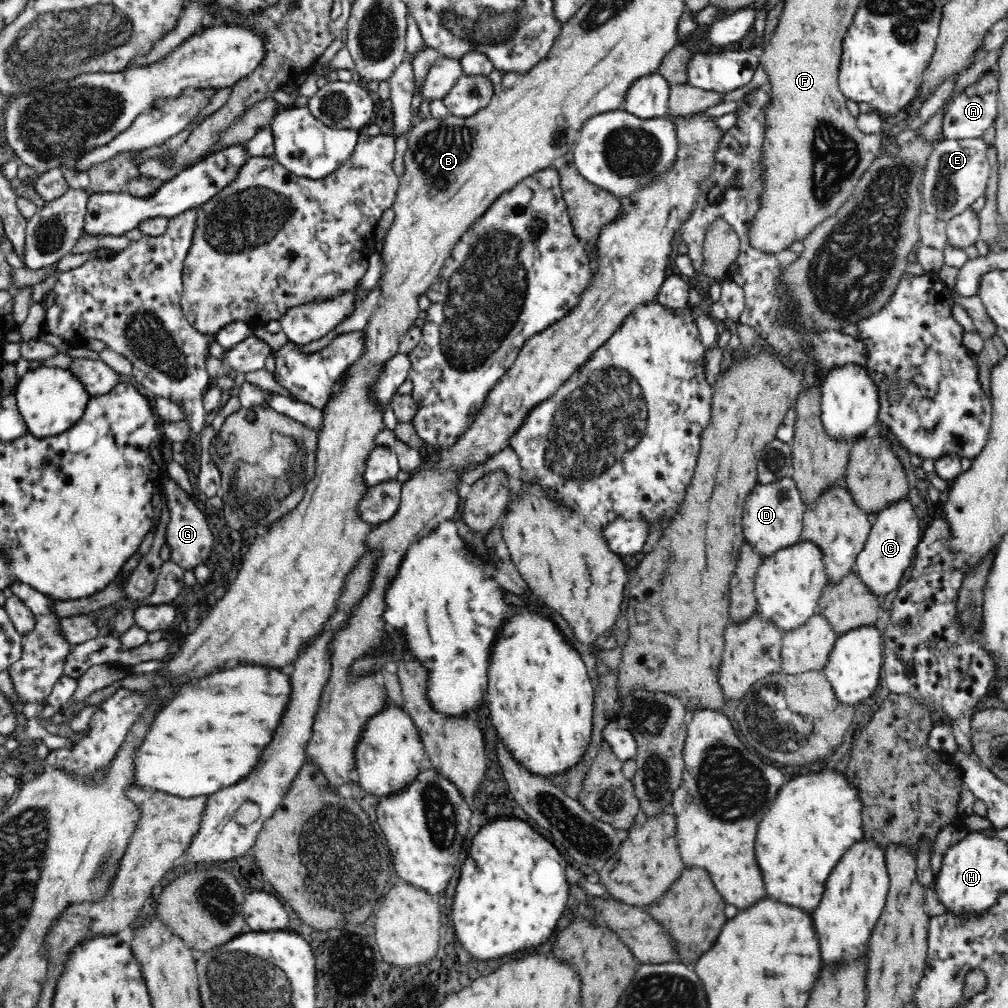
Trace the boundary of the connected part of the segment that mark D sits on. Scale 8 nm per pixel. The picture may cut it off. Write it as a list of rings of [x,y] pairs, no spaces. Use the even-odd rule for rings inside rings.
[[[791,477],[766,484],[758,483],[750,492],[742,515],[743,536],[763,558],[801,540],[803,514],[807,505]]]

